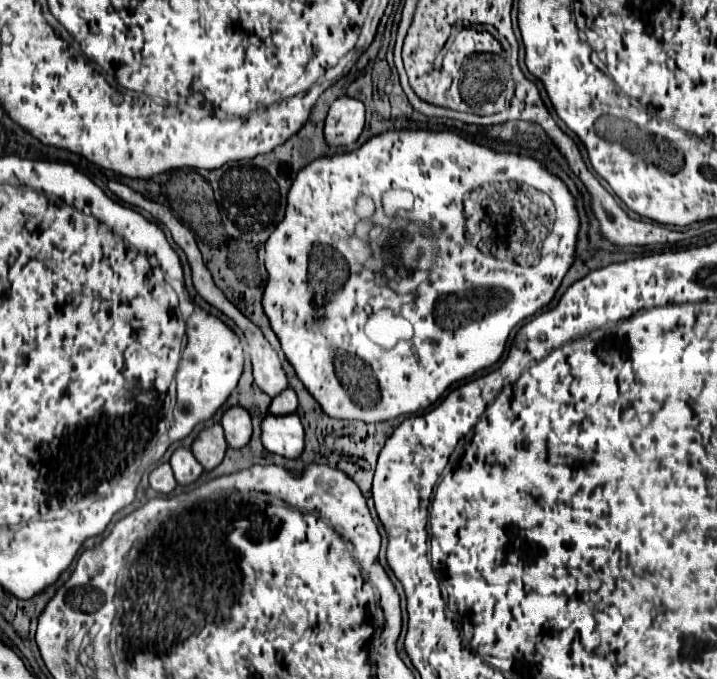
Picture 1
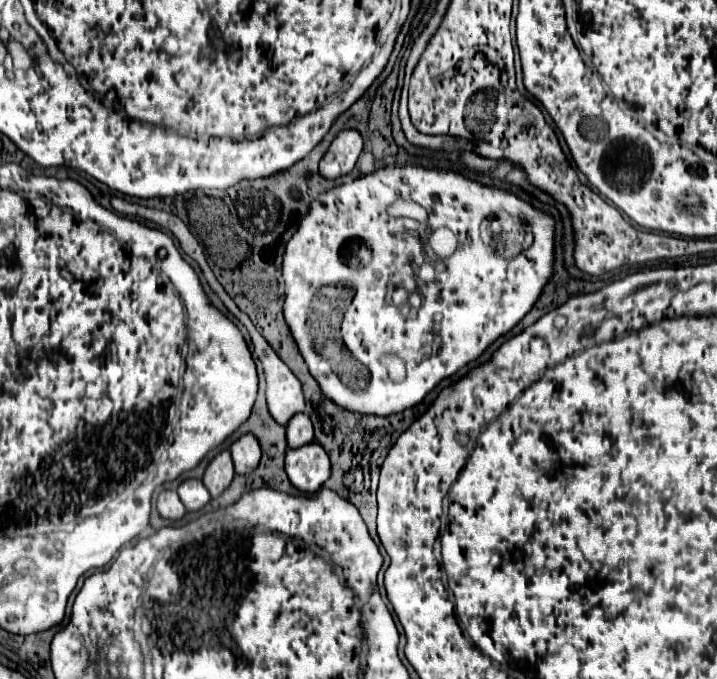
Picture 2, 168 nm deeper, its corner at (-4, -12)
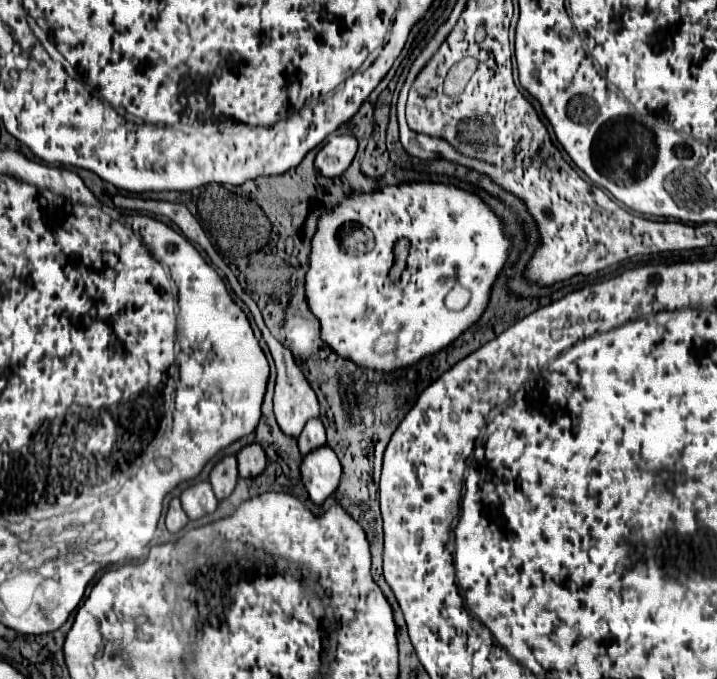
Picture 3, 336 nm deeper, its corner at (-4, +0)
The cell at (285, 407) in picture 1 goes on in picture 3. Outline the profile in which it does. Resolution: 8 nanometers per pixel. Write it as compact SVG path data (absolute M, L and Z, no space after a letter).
M311 418L307 420L303 432L299 434L299 450L301 454L307 454L311 452L313 448L317 448L319 444L325 444L325 428L321 424L319 418Z

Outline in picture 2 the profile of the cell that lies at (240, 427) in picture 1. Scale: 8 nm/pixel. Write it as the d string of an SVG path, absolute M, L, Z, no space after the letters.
M245 434L237 442L233 442L231 458L235 464L235 472L241 476L249 476L261 460L261 448L257 438L253 434Z

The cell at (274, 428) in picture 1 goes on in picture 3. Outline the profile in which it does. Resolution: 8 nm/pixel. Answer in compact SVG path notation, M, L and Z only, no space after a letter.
M327 444L305 454L299 470L309 498L315 504L323 504L335 492L341 480L341 464Z

